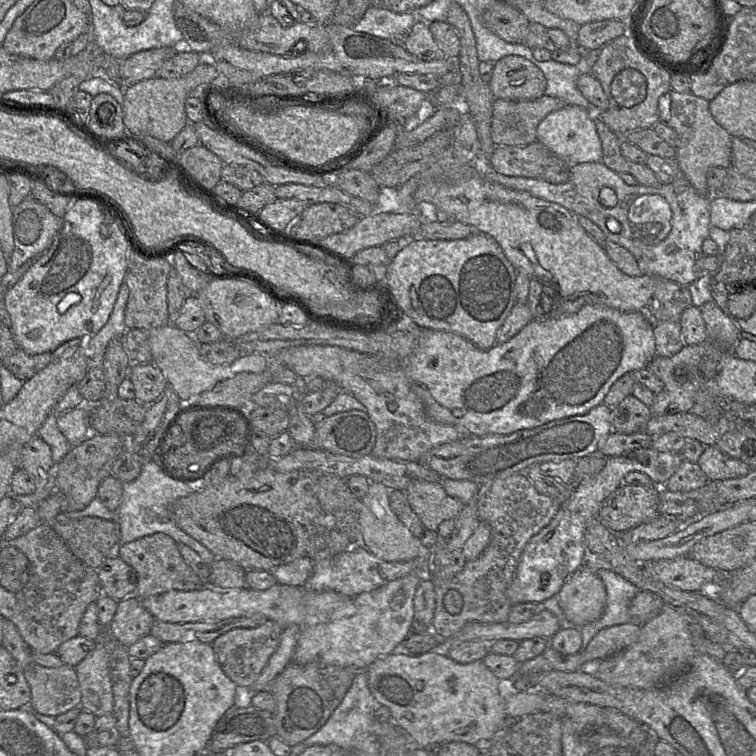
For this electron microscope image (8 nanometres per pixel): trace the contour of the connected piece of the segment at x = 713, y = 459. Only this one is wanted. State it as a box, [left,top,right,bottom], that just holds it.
[697,446,751,481]

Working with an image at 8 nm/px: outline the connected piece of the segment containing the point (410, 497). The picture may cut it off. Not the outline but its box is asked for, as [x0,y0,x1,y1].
[404,480,464,532]

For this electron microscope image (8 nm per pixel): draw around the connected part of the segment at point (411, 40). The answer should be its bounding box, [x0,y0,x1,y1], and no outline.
[403,18,445,61]

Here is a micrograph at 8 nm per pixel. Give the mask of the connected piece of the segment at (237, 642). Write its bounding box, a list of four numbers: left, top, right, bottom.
[211,620,283,689]

